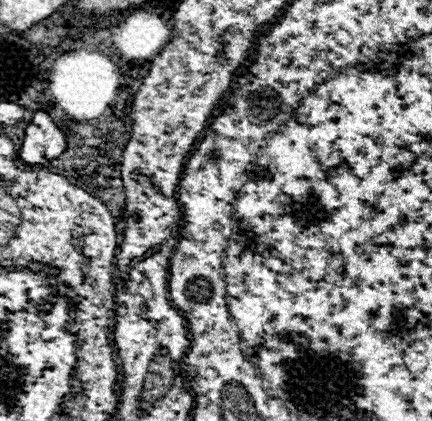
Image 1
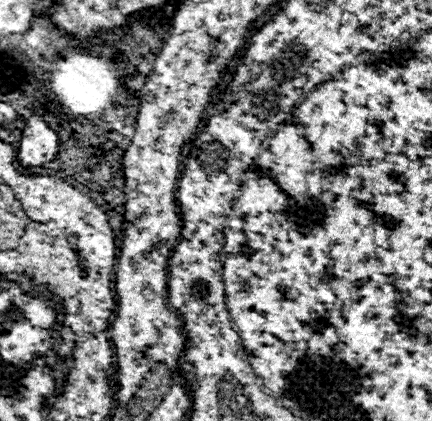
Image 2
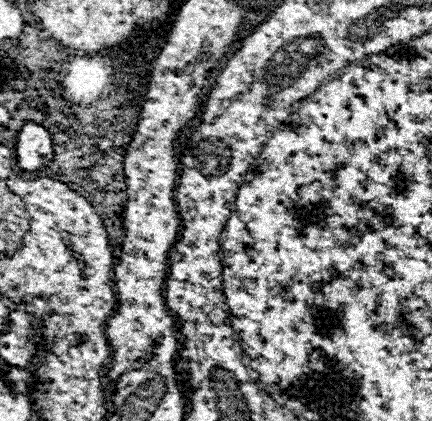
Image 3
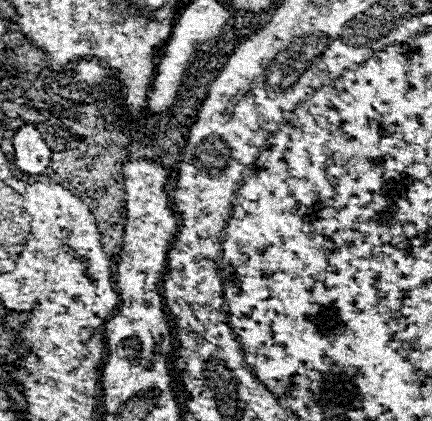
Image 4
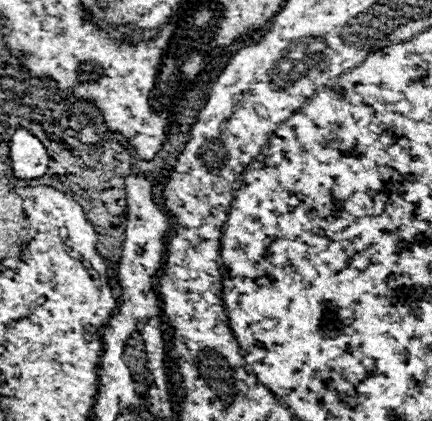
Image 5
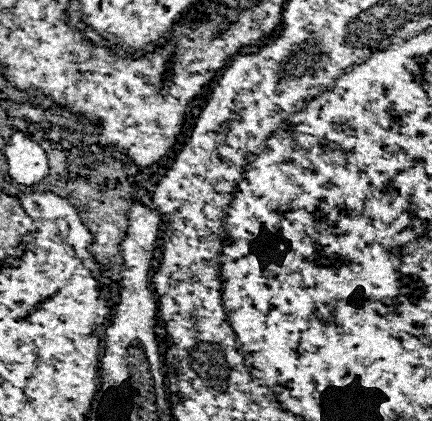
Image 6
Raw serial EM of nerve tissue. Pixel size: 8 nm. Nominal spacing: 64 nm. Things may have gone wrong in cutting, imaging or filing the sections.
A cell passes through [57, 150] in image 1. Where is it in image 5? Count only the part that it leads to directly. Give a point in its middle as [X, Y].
[30, 157]

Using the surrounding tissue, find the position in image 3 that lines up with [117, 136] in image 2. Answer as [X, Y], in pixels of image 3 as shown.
[117, 136]

